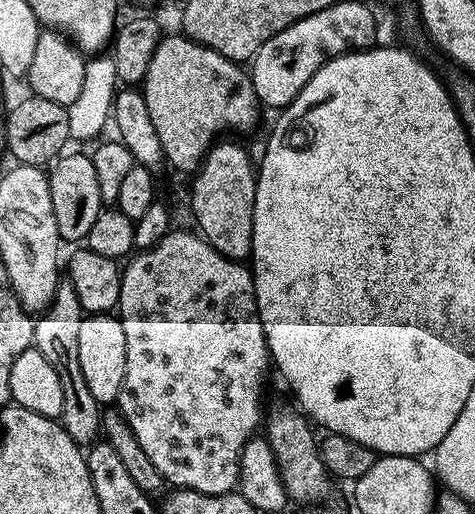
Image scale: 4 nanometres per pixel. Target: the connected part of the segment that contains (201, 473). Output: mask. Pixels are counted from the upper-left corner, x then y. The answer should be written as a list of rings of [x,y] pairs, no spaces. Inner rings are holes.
[[[170,230],[160,239],[160,241],[153,246],[153,248],[145,248],[137,251],[123,265],[120,273],[120,302],[118,305],[118,319],[122,322],[122,330],[126,330],[126,378],[122,382],[122,390],[120,391],[120,398],[118,401],[118,411],[124,415],[126,422],[130,424],[130,430],[134,430],[134,438],[138,438],[138,446],[142,446],[142,451],[150,457],[150,462],[154,462],[158,474],[162,474],[162,478],[173,489],[189,488],[198,494],[210,494],[217,496],[218,494],[226,494],[233,491],[238,484],[238,470],[240,469],[240,455],[242,454],[242,446],[246,446],[246,442],[254,435],[257,435],[259,426],[262,424],[262,408],[260,412],[260,395],[264,392],[264,375],[267,374],[268,368],[270,372],[270,357],[268,354],[268,340],[264,337],[264,327],[260,321],[260,315],[256,309],[256,287],[252,281],[252,269],[247,263],[231,260],[222,254],[218,254],[218,250],[214,250],[214,246],[210,246],[208,241],[203,236],[192,232],[176,232],[177,230]]]

